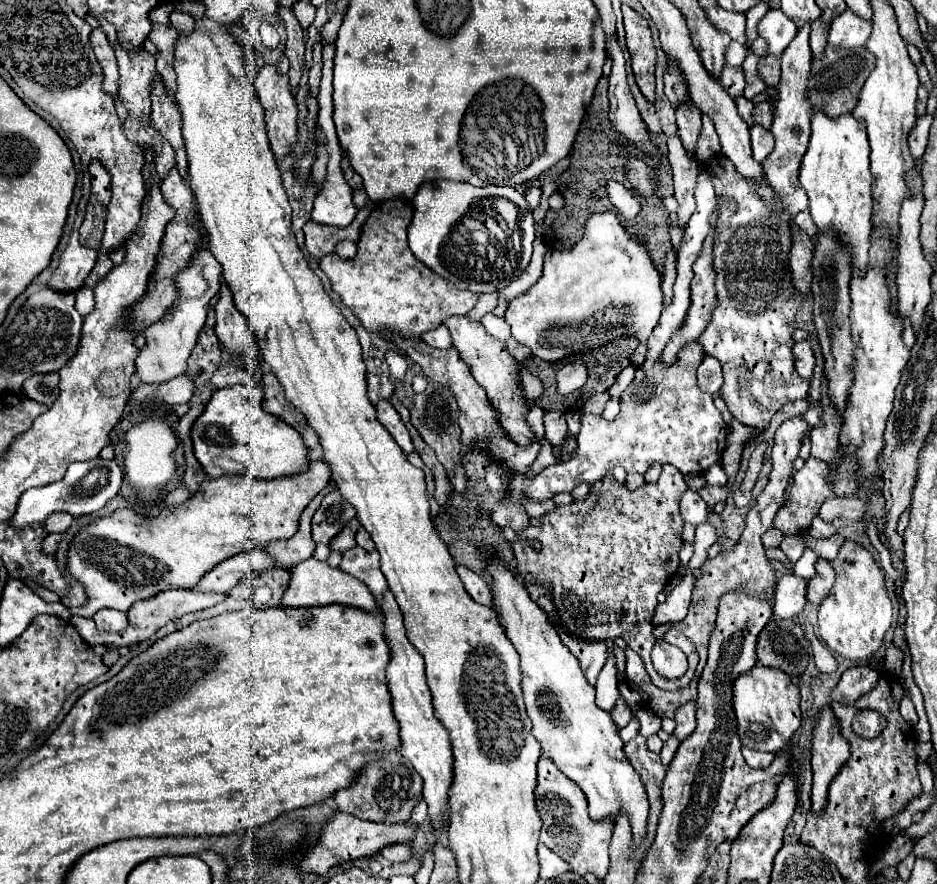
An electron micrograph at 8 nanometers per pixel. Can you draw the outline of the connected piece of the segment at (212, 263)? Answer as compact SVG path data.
M196 213L196 229L202 235L202 245L190 257L190 263L178 275L174 275L174 285L178 289L176 301L172 303L172 307L168 307L168 311L162 315L162 319L158 323L150 325L144 331L146 345L140 351L140 355L136 357L136 377L142 383L164 383L186 371L186 359L190 357L190 353L196 345L198 333L206 323L208 303L220 289L222 267L208 249L208 235L206 235L204 225L200 223L198 213Z

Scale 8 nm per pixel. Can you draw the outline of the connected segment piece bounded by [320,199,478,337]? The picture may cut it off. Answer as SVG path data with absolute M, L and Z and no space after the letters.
M388 199L380 201L374 211L370 213L370 219L362 227L362 235L358 239L358 253L354 259L340 259L338 255L330 253L320 259L320 269L326 273L326 277L332 283L332 289L340 295L342 303L352 309L352 313L360 319L360 323L374 333L380 331L400 331L400 335L416 335L420 337L424 331L436 329L440 323L444 323L452 315L466 315L478 301L478 295L472 291L464 291L448 283L444 277L436 275L432 269L428 269L424 263L420 263L414 253L408 247L406 241L406 229L410 225L412 207L410 201L400 199Z

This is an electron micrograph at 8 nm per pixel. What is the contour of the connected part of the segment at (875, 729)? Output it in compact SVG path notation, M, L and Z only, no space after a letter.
M858 711L858 715L854 715L854 721L852 721L852 729L856 735L864 737L864 739L874 739L876 735L882 733L882 729L886 727L884 723L884 715L878 713L878 711Z

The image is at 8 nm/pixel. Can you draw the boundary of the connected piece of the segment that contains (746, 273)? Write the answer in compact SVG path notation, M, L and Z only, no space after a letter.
M804 25L798 35L792 39L792 43L782 53L782 79L778 85L780 97L776 101L776 113L772 123L772 135L776 139L774 151L766 157L766 183L772 187L774 195L778 197L778 203L774 209L766 207L766 203L756 195L756 189L750 181L746 181L736 167L724 159L714 157L706 163L706 171L712 177L712 183L716 187L718 197L718 221L716 221L716 247L714 247L714 271L716 271L716 289L718 289L718 305L712 313L712 321L704 335L700 335L700 343L706 351L706 355L714 357L722 365L724 373L724 385L718 391L722 401L726 403L728 411L744 425L766 429L772 415L786 403L796 399L808 397L808 381L804 381L794 367L792 347L794 347L794 325L796 323L812 323L812 299L808 295L800 295L800 291L792 285L792 271L788 267L790 249L792 249L792 221L794 217L808 209L808 197L806 191L800 187L798 171L802 157L808 147L810 139L810 117L812 117L812 103L808 101L808 75L810 75L810 63L812 53L808 45L810 25Z

